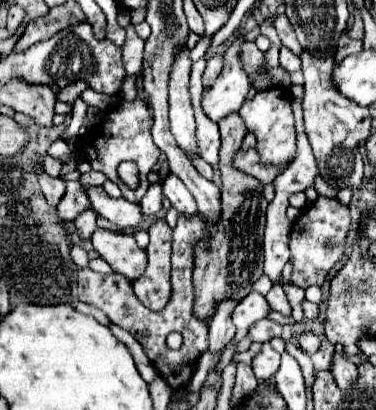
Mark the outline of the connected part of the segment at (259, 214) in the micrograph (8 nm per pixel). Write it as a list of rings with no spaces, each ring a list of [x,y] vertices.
[[[231,114],[219,122],[221,130],[221,214],[219,222],[207,222],[201,218],[207,228],[207,238],[195,246],[195,266],[193,266],[193,288],[195,302],[193,314],[199,320],[209,322],[215,314],[215,306],[223,300],[241,300],[251,292],[251,284],[263,276],[263,232],[265,232],[265,212],[267,200],[263,196],[263,184],[231,166],[235,152],[241,148],[247,133],[239,114]]]

